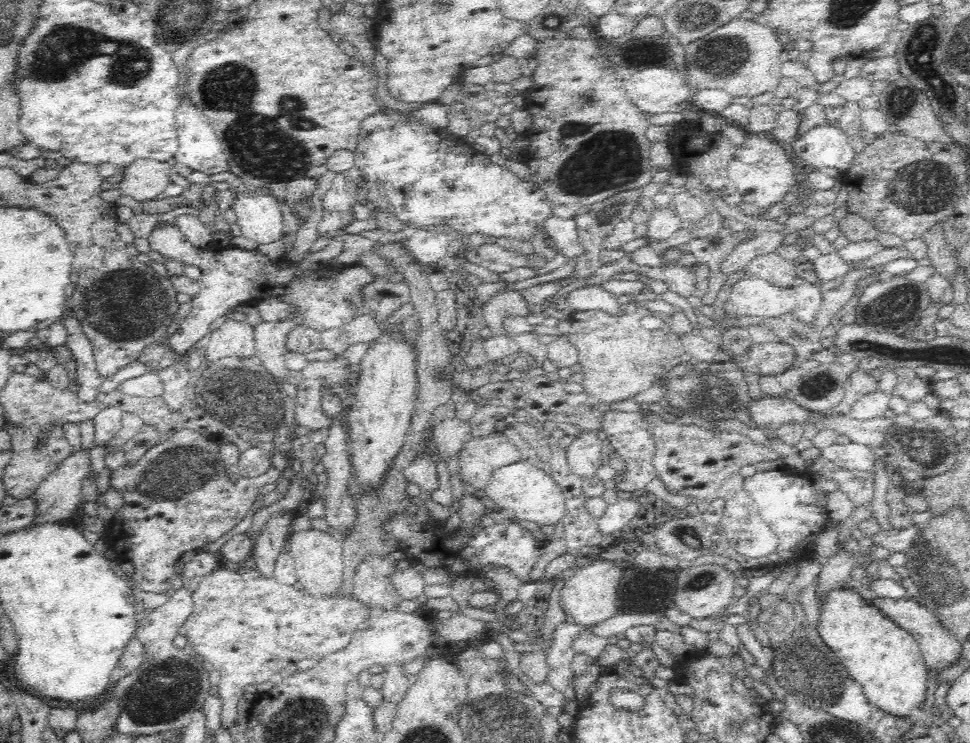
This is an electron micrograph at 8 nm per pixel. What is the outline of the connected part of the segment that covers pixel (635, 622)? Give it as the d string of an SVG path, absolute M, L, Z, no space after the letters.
M618 612L605 622L590 628L590 632L595 636L608 639L625 634L626 630L632 626L655 626L663 616L665 616L664 612L648 612L648 614L621 614Z

